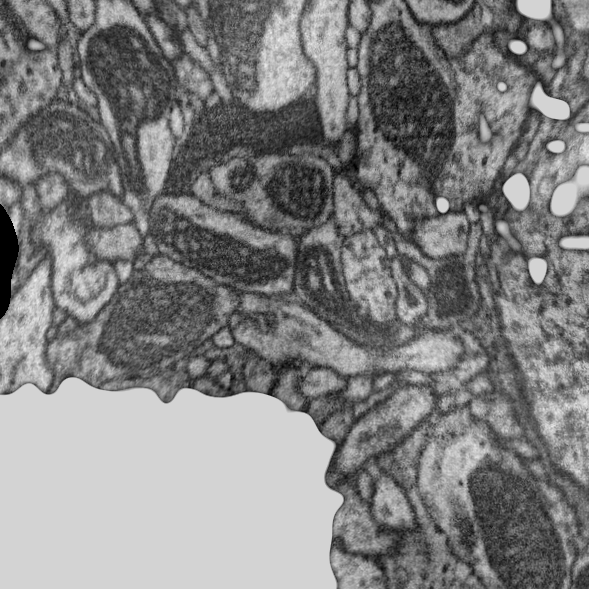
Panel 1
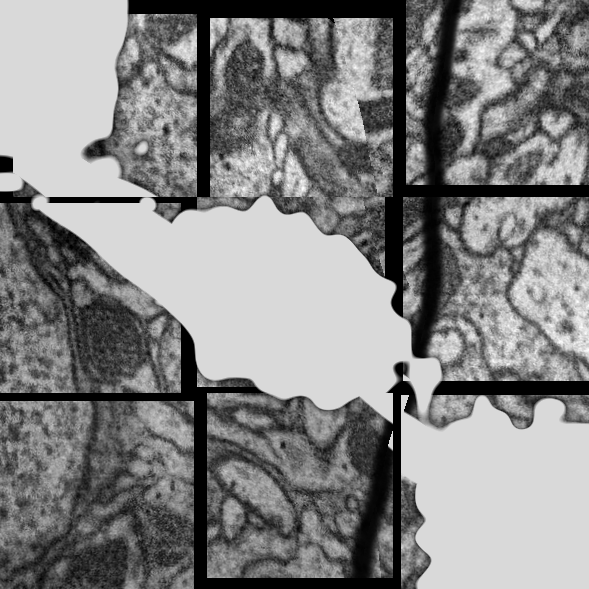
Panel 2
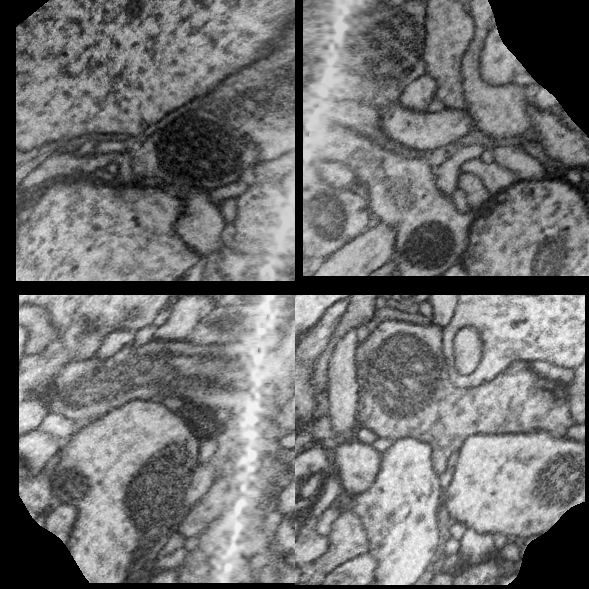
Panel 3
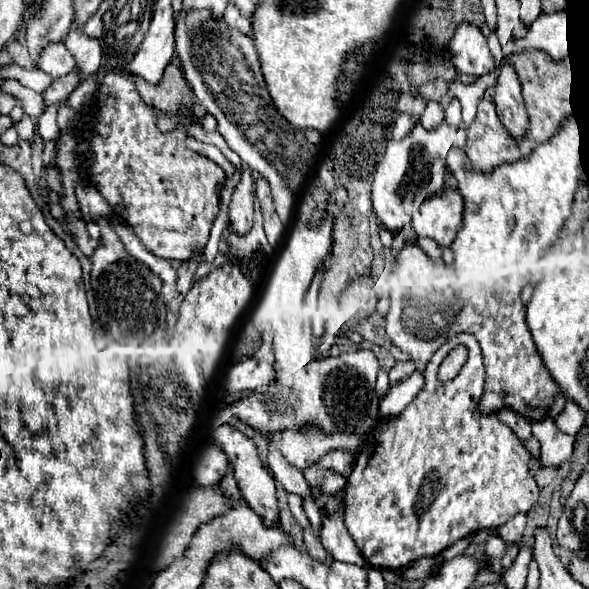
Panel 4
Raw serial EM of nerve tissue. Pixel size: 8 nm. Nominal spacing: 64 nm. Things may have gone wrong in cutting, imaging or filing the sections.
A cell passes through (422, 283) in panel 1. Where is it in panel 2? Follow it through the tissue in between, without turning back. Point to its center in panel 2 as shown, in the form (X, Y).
(154, 329)

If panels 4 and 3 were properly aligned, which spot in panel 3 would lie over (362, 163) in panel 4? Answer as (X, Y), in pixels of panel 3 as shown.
(276, 468)

